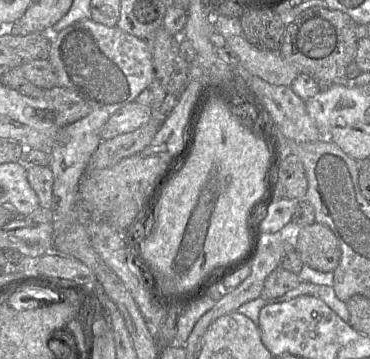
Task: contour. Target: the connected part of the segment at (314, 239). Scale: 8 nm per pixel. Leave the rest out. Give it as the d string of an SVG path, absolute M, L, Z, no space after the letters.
M320 223L302 226L298 229L295 251L303 264L319 272L334 272L341 249L334 233Z

